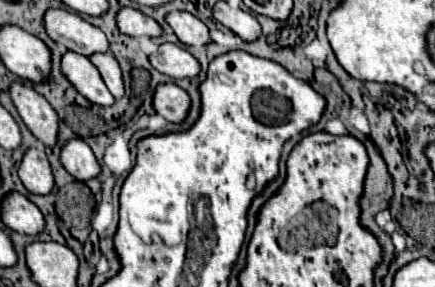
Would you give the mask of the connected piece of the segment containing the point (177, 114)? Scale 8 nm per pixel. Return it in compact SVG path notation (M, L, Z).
M162 83L154 91L152 107L164 119L180 123L186 117L186 111L190 107L190 97L178 85L174 85L174 83Z

